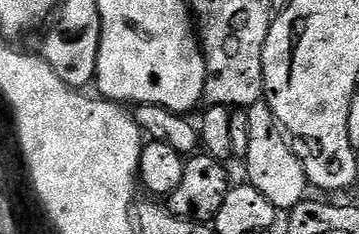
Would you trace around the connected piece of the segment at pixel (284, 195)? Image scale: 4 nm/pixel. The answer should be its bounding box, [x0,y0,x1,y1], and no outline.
[247,101,310,211]

